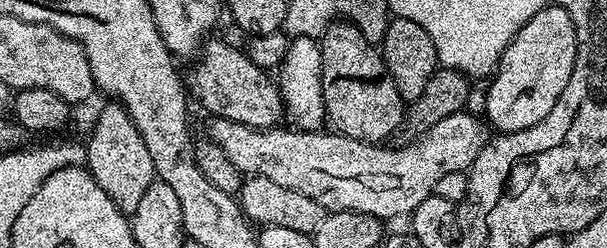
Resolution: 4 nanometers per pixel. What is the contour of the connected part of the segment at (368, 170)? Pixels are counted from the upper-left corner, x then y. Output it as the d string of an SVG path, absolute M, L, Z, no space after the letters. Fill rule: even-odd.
M471 111L455 113L442 123L434 123L430 131L401 149L383 149L383 144L359 141L337 131L255 129L225 117L209 120L206 137L226 151L240 173L271 179L290 187L290 191L302 191L314 203L322 203L328 213L354 211L389 219L412 214L422 199L433 196L438 179L453 171L471 169L490 140L489 126L480 121Z

